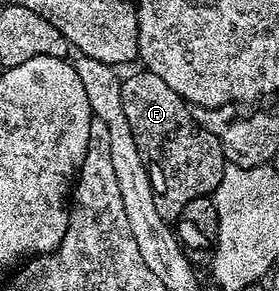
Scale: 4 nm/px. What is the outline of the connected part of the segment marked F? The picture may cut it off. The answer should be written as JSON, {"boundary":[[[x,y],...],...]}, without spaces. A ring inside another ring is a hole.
{"boundary":[[[143,70],[141,74],[125,76],[122,79],[124,117],[128,117],[128,129],[132,129],[136,149],[146,166],[156,201],[156,213],[160,213],[160,217],[167,221],[176,221],[181,217],[182,210],[192,201],[213,196],[217,186],[220,185],[227,162],[217,138],[213,134],[205,135],[194,124],[194,119],[190,116],[191,108],[183,99],[172,89],[168,89],[168,85],[164,85],[164,81],[160,81],[160,77],[156,77],[150,71]]]}

